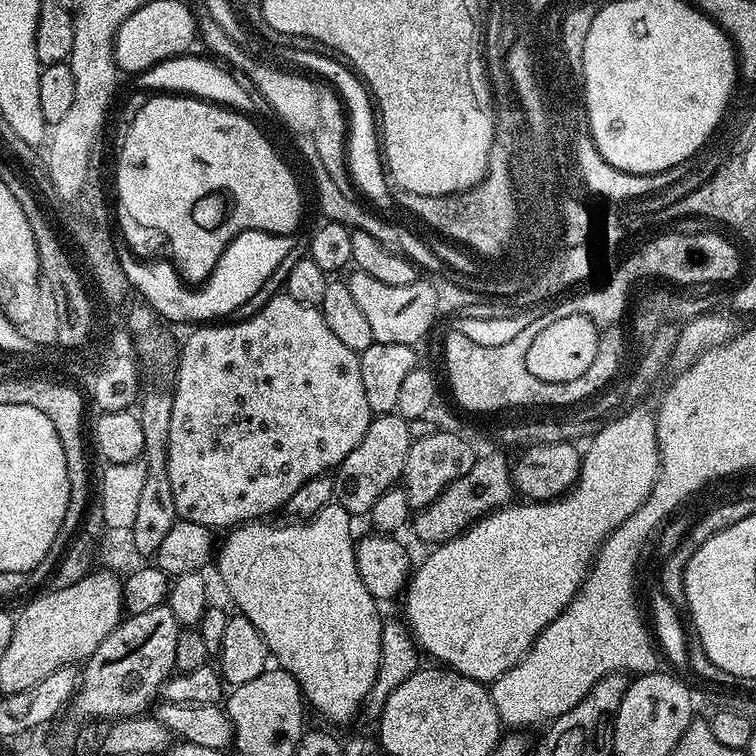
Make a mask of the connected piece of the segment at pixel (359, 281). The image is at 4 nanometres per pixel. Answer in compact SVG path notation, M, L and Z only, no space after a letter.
M353 271L346 283L350 290L350 298L362 310L366 323L374 334L378 344L410 344L419 345L419 340L432 328L438 319L435 306L435 290L424 278L418 278L406 286L389 286L387 282L378 282L378 278L370 278L370 274Z

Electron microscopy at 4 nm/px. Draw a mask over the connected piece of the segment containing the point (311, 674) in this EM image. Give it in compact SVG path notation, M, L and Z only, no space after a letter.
M335 502L328 504L316 516L309 520L297 519L292 524L268 524L272 522L249 522L239 525L227 533L224 541L219 541L218 551L214 556L214 568L220 571L220 580L228 591L230 599L236 603L235 611L241 616L250 618L254 626L258 626L258 634L266 642L269 653L274 657L275 663L284 671L289 672L300 684L300 690L304 694L305 701L312 704L328 720L336 724L348 724L360 712L361 706L367 701L371 688L374 686L375 675L378 674L380 658L380 635L383 632L385 621L380 618L381 605L372 597L370 590L366 590L366 582L362 582L362 574L356 565L356 540L352 536L352 523L354 517L351 512L345 510L341 504Z

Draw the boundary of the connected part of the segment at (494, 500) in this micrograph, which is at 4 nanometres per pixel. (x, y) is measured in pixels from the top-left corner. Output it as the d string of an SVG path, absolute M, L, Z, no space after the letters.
M503 451L500 452L492 452L489 456L477 455L474 466L470 466L470 470L462 474L462 478L450 482L450 486L446 486L442 494L438 494L425 508L419 509L411 517L410 529L422 543L428 544L427 546L445 544L447 540L462 535L481 516L505 507L513 499L510 460L503 456Z

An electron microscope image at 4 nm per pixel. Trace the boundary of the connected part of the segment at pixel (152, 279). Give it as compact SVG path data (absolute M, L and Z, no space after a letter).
M274 232L238 234L230 242L230 246L226 246L222 258L218 258L208 279L199 286L189 286L181 280L180 273L167 259L142 260L123 242L117 243L115 247L117 263L125 271L125 281L133 289L136 287L146 299L165 300L184 320L216 322L221 318L231 317L238 310L238 306L242 306L242 302L246 302L257 290L262 290L262 282L266 282L266 278L274 274L278 262L286 258L286 253L292 249L293 243L291 235L277 236Z

